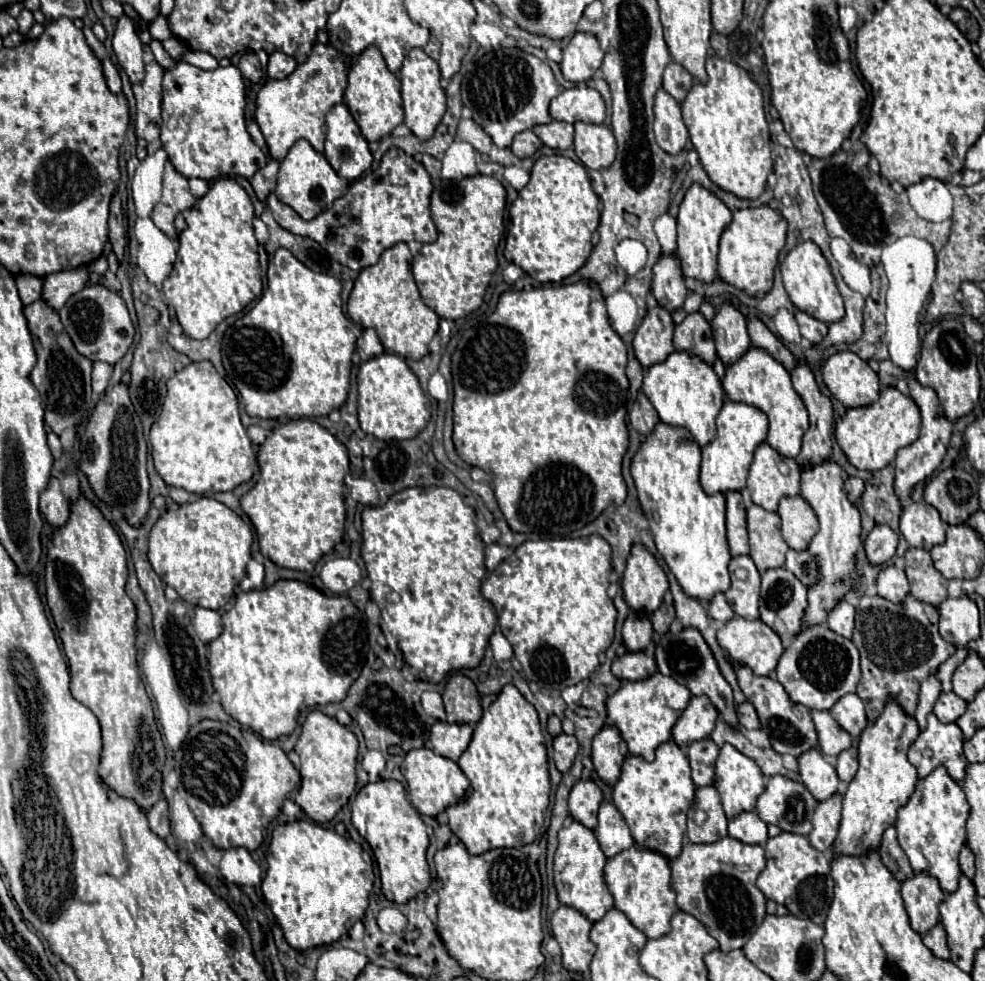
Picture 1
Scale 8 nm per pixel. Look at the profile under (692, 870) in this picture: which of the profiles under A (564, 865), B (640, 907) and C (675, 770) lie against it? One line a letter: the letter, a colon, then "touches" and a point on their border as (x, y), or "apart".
A: apart
B: touches (671, 886)
C: touches (679, 852)

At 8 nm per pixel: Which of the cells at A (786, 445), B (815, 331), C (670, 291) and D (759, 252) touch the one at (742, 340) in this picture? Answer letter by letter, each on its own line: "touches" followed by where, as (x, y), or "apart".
A: touches (739, 358)
B: apart
C: apart
D: apart

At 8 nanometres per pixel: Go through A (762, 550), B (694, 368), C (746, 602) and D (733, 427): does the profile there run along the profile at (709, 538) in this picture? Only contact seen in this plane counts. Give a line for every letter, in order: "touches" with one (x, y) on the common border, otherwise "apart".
A: apart
B: touches (685, 429)
C: touches (730, 574)
D: touches (699, 480)

